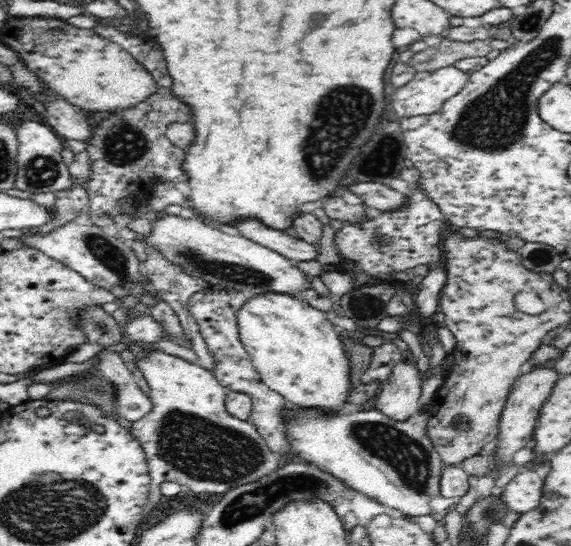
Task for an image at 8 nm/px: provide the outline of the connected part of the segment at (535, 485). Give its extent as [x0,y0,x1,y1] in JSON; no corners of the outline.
[501,468,543,514]

